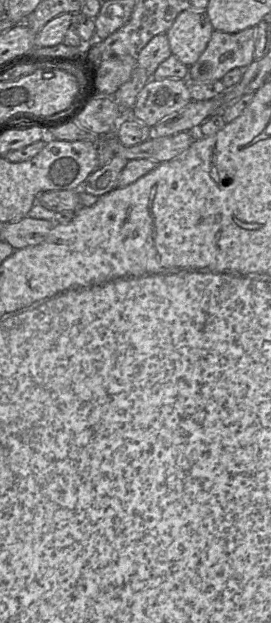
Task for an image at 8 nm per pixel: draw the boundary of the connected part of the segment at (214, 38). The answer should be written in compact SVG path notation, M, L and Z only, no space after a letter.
M255 28L238 33L214 30L206 49L189 67L191 79L199 82L221 80L234 68L246 68L253 60L255 51Z

